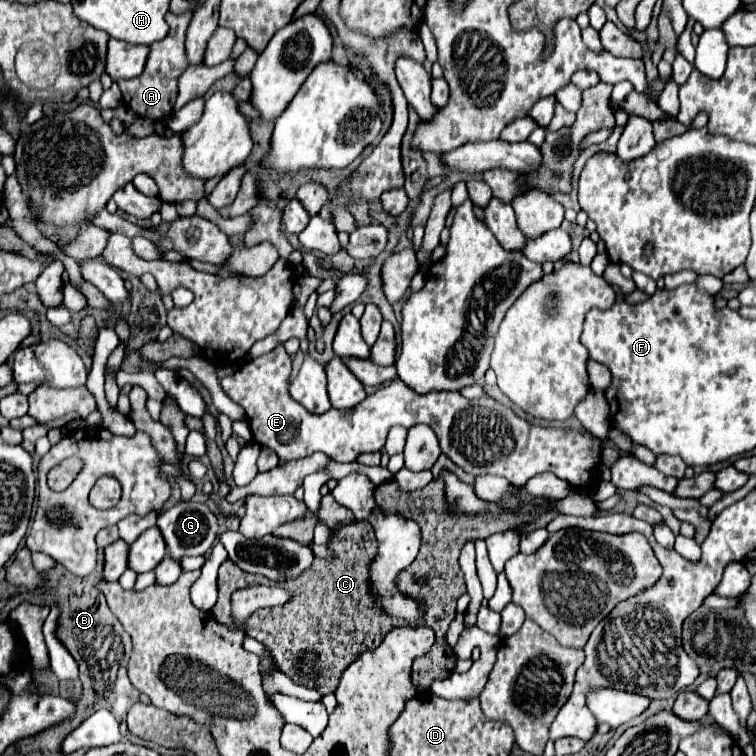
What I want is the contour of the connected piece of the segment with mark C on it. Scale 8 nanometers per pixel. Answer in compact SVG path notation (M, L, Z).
M355 521L339 527L331 533L329 545L333 559L315 557L305 575L285 583L293 589L291 605L259 609L245 623L247 637L263 643L277 667L289 675L295 683L321 691L323 695L333 693L339 685L339 677L363 651L375 649L389 629L401 625L401 619L385 615L377 607L375 595L369 587L369 565L377 555L375 531L365 521Z

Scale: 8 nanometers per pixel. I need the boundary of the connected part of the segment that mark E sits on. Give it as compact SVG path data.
M277 347L271 353L251 359L235 374L220 380L223 391L245 409L253 439L273 449L283 463L307 457L315 451L321 451L339 463L353 463L361 453L381 451L389 429L393 425L403 425L411 427L405 445L405 467L411 471L431 469L443 451L463 471L471 475L499 475L505 477L511 485L525 485L531 477L545 471L555 473L573 489L591 491L599 481L597 468L600 463L601 441L589 431L571 427L535 427L491 397L467 401L457 391L417 395L401 381L393 381L381 387L377 393L369 395L353 409L329 409L323 415L311 415L309 411L305 411L305 407L291 399L289 373L291 357L285 353L283 347Z

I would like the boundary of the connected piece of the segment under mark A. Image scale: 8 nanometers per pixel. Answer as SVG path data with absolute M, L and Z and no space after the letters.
M187 11L185 15L173 15L167 13L167 23L169 23L169 35L163 41L153 43L149 49L149 59L145 63L145 71L137 79L129 81L117 81L125 99L125 105L135 111L139 117L149 117L151 121L159 121L165 115L173 111L173 103L177 99L177 79L179 75L189 67L189 61L185 57L185 31L191 21L191 13Z

